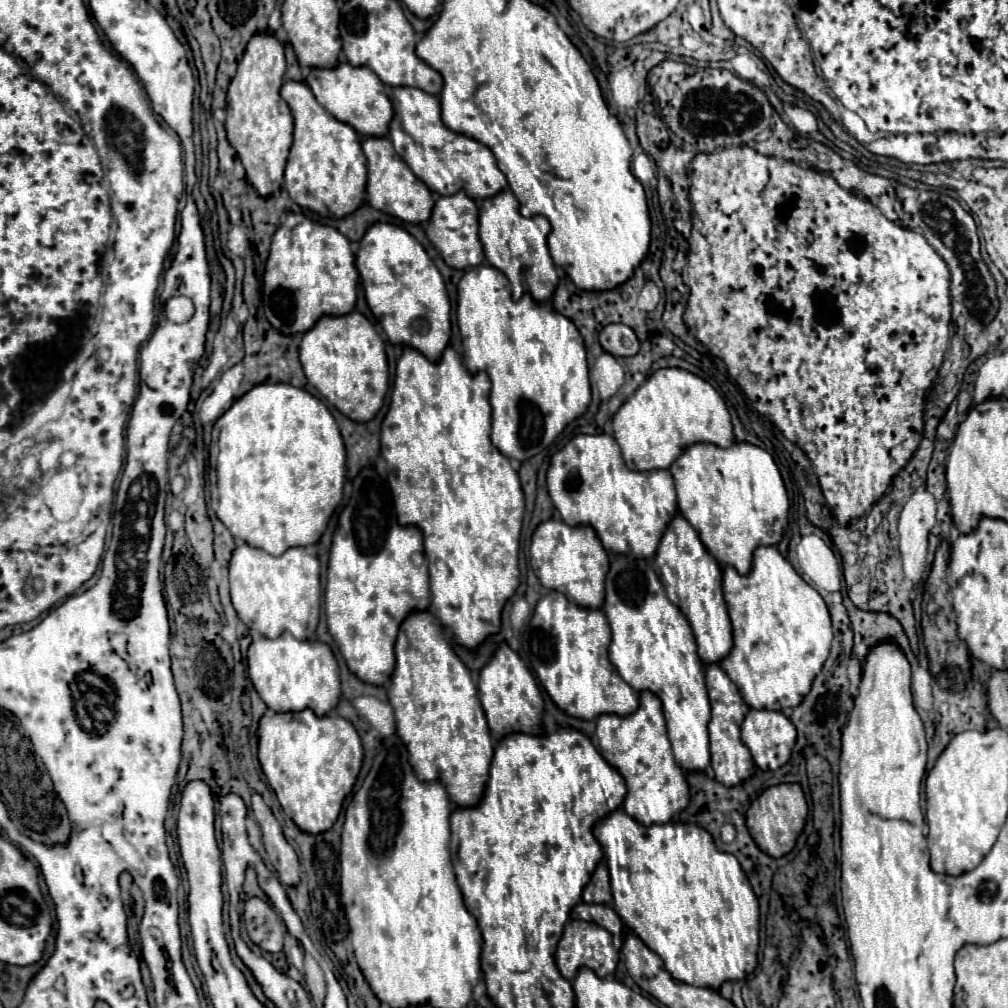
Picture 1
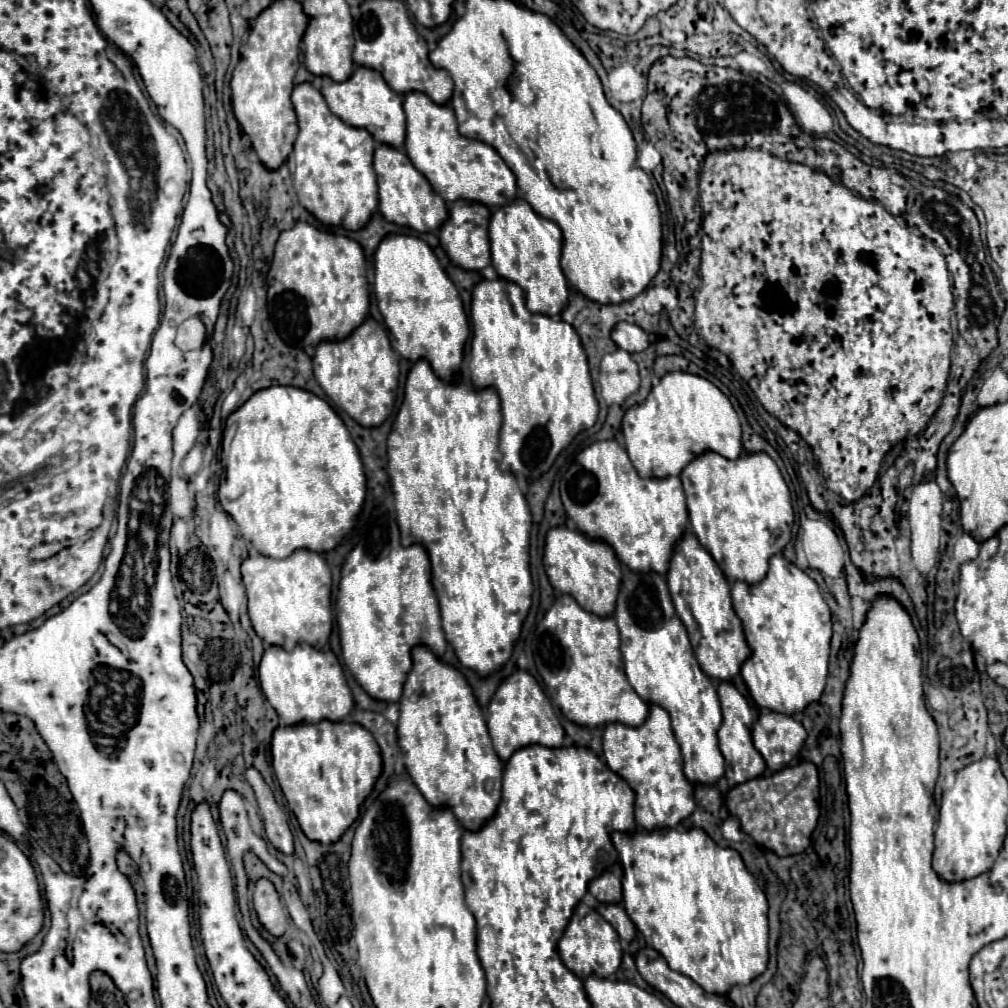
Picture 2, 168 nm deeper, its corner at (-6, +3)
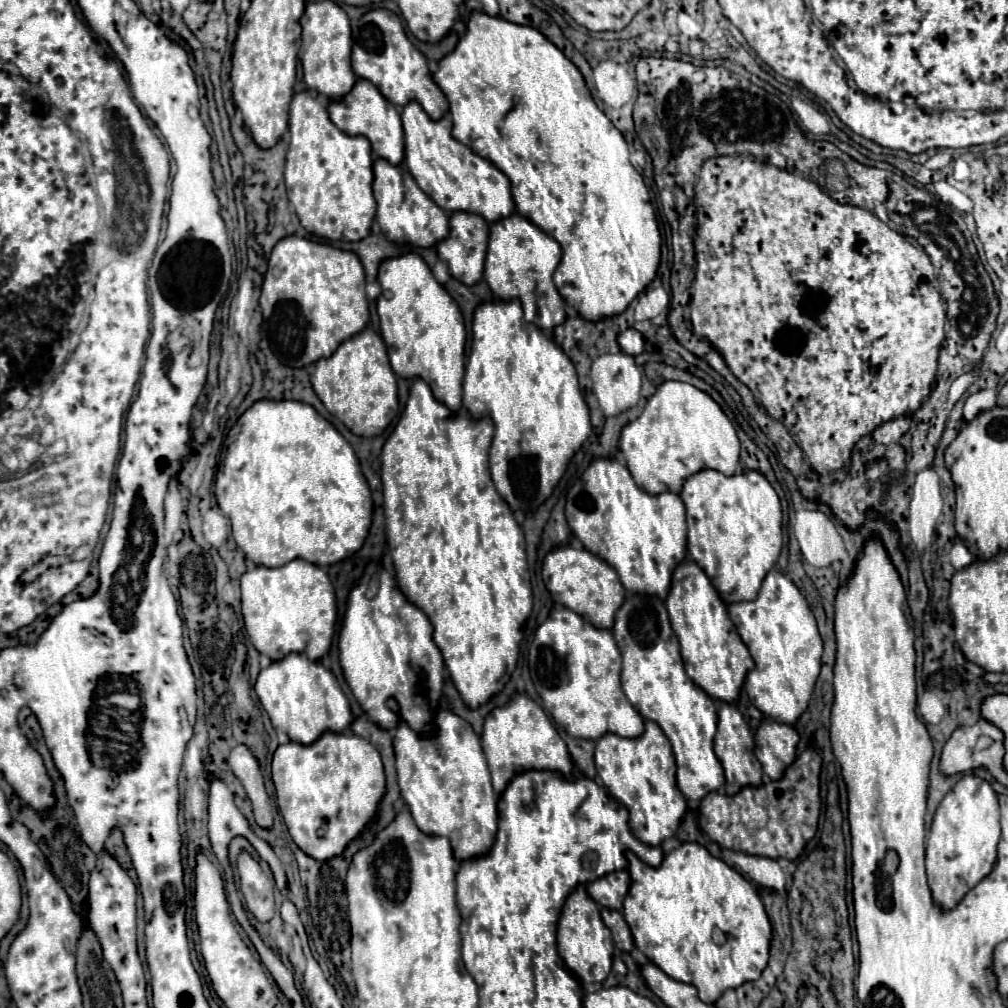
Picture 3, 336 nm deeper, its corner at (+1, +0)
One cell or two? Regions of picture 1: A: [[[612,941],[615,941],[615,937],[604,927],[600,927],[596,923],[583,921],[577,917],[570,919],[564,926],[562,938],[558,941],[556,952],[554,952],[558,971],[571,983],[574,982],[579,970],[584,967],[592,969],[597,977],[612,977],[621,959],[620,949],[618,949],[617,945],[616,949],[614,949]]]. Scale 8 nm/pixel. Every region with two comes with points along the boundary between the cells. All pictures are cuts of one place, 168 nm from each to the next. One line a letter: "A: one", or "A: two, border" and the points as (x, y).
A: one

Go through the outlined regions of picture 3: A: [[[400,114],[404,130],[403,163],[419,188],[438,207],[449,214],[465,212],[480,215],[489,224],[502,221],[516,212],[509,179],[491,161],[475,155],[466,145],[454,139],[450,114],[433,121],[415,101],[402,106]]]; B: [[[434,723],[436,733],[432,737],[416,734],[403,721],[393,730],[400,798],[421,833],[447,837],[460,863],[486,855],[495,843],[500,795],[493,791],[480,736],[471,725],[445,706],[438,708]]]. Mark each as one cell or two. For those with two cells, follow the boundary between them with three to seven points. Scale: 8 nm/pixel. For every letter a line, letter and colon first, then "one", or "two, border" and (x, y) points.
A: one
B: one

